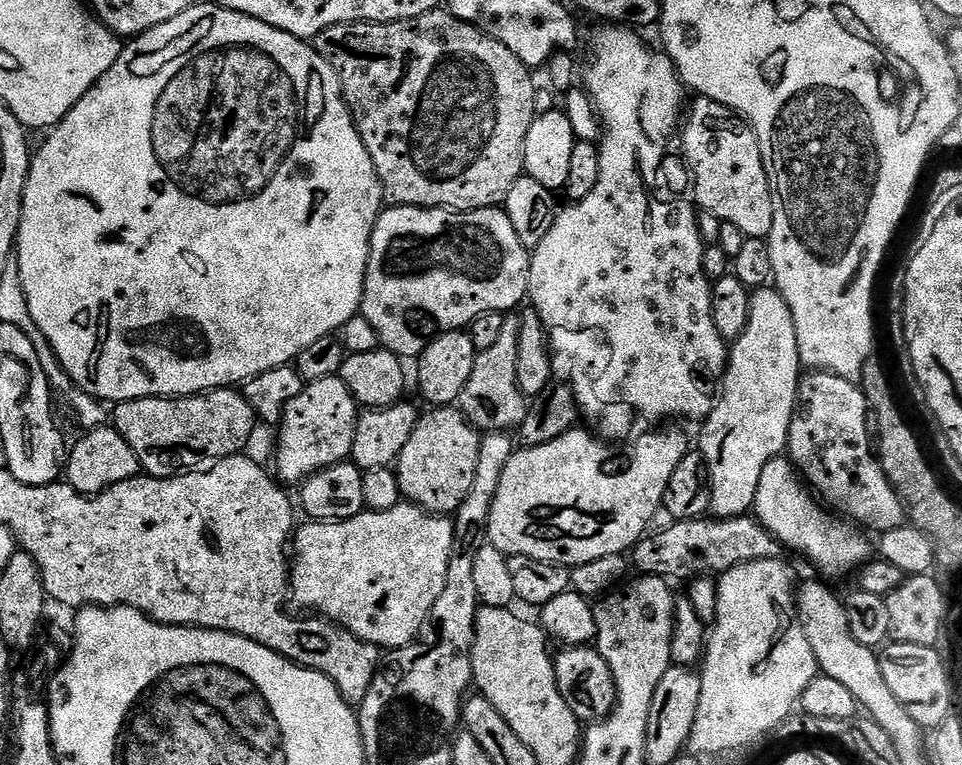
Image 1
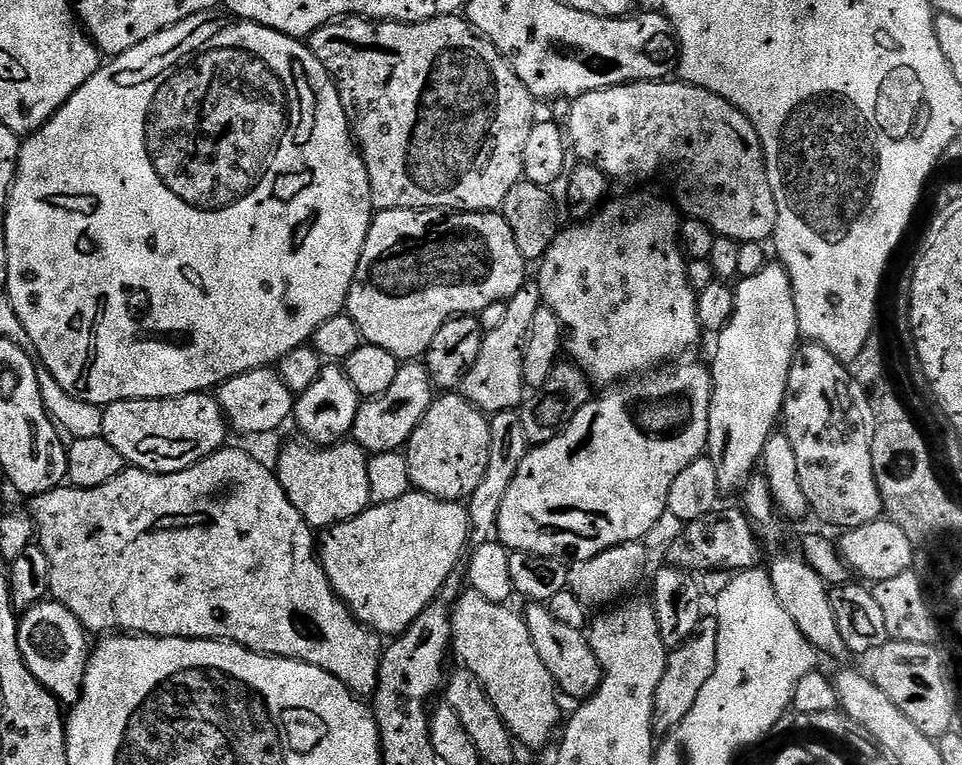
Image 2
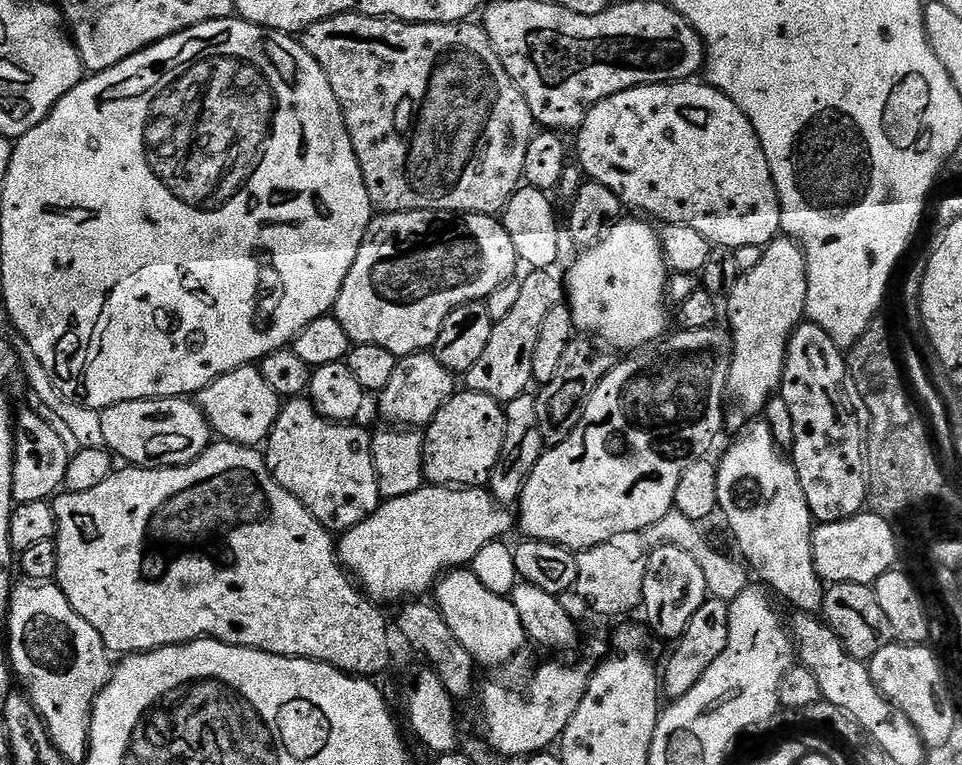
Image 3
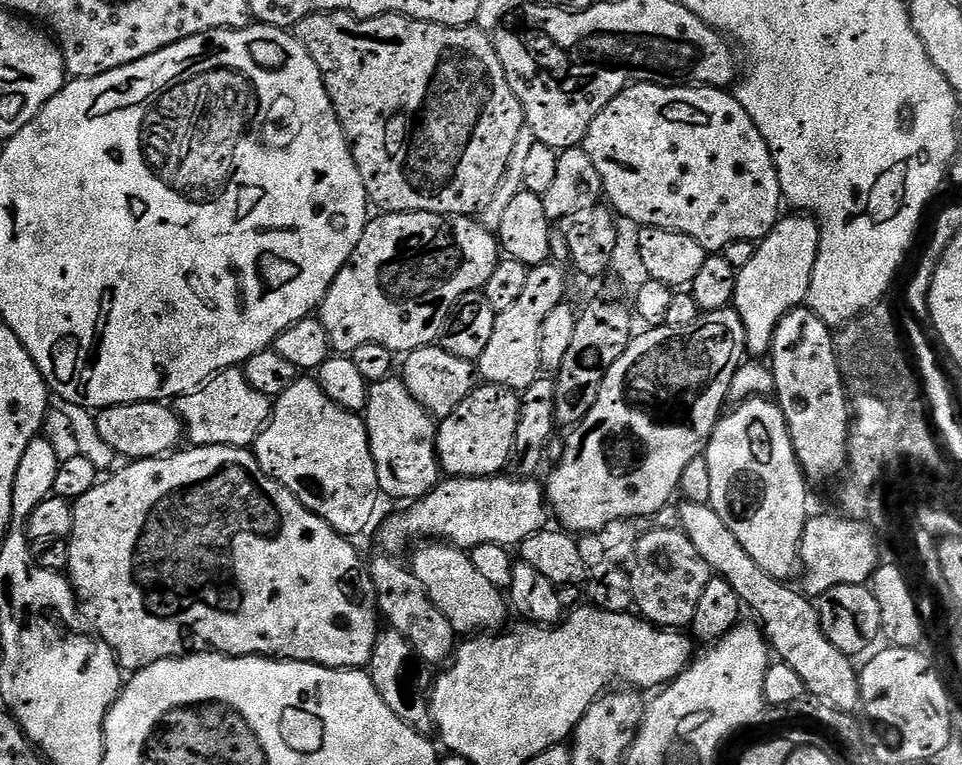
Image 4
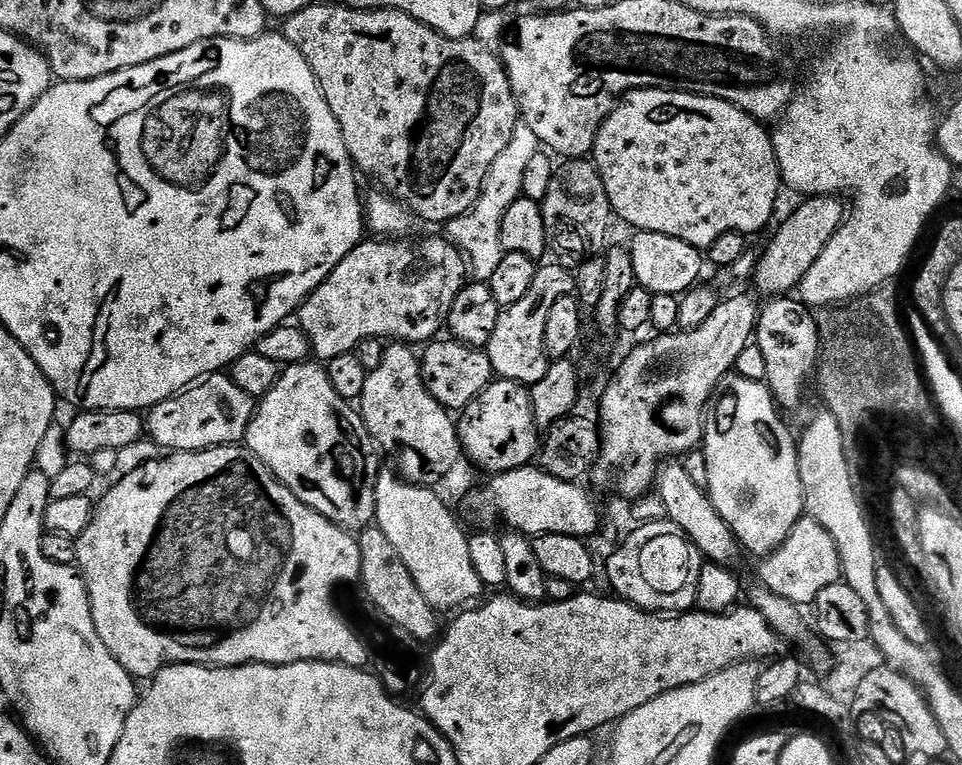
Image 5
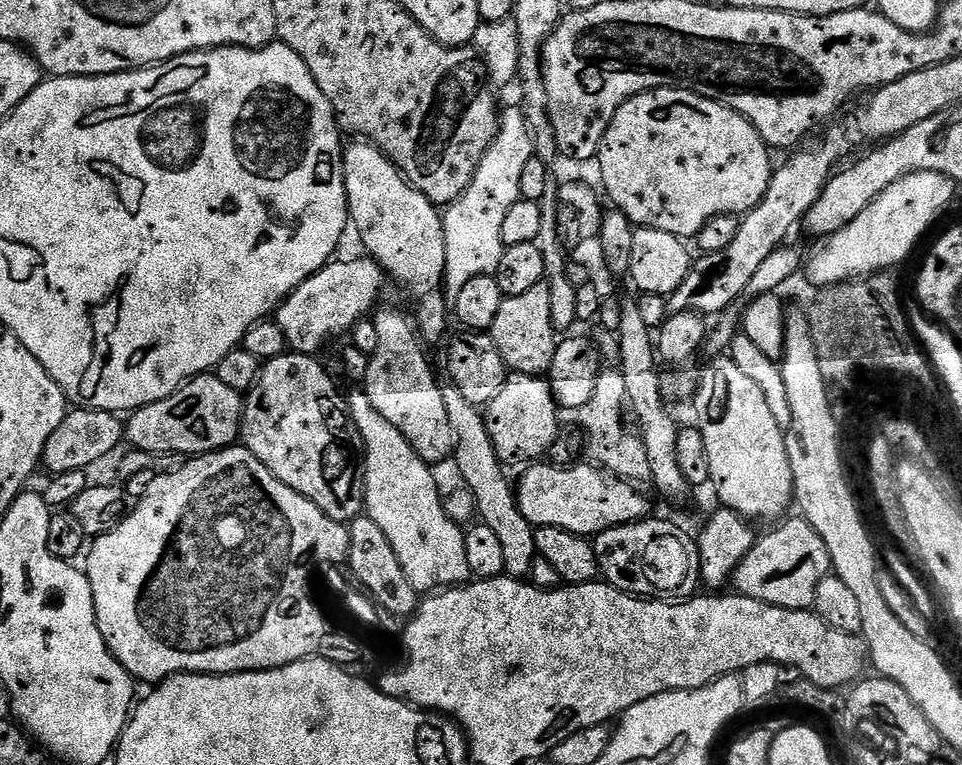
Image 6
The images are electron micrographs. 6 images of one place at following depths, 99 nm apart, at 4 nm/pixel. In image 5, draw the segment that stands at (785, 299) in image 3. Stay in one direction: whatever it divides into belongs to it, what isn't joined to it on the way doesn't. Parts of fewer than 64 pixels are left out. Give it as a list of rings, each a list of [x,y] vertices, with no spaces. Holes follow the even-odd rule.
[[[839,195],[834,196],[809,196],[800,204],[784,221],[780,224],[780,229],[772,236],[772,241],[764,248],[764,253],[759,253],[756,261],[756,270],[754,273],[754,281],[756,280],[755,291],[764,298],[780,298],[791,290],[799,289],[800,281],[806,278],[806,274],[810,274],[810,266],[814,266],[814,262],[818,262],[818,258],[822,254],[822,250],[826,250],[826,246],[830,242],[830,238],[834,238],[834,234],[840,225],[846,219],[846,204],[844,204]]]

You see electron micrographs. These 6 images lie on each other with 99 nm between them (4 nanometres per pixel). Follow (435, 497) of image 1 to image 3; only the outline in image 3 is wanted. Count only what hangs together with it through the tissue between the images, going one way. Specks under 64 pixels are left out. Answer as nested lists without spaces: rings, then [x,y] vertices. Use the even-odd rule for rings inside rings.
[[[457,391],[438,410],[438,414],[426,425],[424,437],[424,478],[429,485],[442,488],[479,488],[487,485],[494,466],[498,466],[498,458],[502,454],[502,442],[506,442],[505,405],[486,394]]]

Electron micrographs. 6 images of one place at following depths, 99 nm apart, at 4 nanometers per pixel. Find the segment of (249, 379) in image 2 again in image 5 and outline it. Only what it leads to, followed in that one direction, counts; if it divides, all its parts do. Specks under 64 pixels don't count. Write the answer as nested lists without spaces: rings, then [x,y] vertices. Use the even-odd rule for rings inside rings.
[[[213,374],[154,405],[146,416],[146,432],[158,447],[172,452],[205,452],[207,448],[236,446],[248,432],[253,411],[254,401],[234,386],[231,375]]]

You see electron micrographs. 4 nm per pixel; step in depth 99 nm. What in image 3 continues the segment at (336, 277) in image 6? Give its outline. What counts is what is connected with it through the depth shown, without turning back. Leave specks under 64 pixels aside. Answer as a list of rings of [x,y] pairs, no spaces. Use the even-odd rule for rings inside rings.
[[[386,212],[377,215],[366,230],[364,241],[358,250],[358,258],[354,258],[354,266],[350,266],[350,274],[346,274],[346,282],[342,282],[334,315],[338,322],[342,322],[342,330],[346,330],[353,345],[382,346],[382,350],[390,350],[390,354],[394,354],[397,358],[415,352],[426,352],[435,345],[446,318],[453,310],[475,300],[487,301],[488,296],[494,294],[494,290],[498,290],[498,286],[502,286],[517,275],[516,268],[518,269],[518,261],[514,242],[510,242],[510,234],[506,234],[503,223],[496,216],[483,216],[477,212]]]

